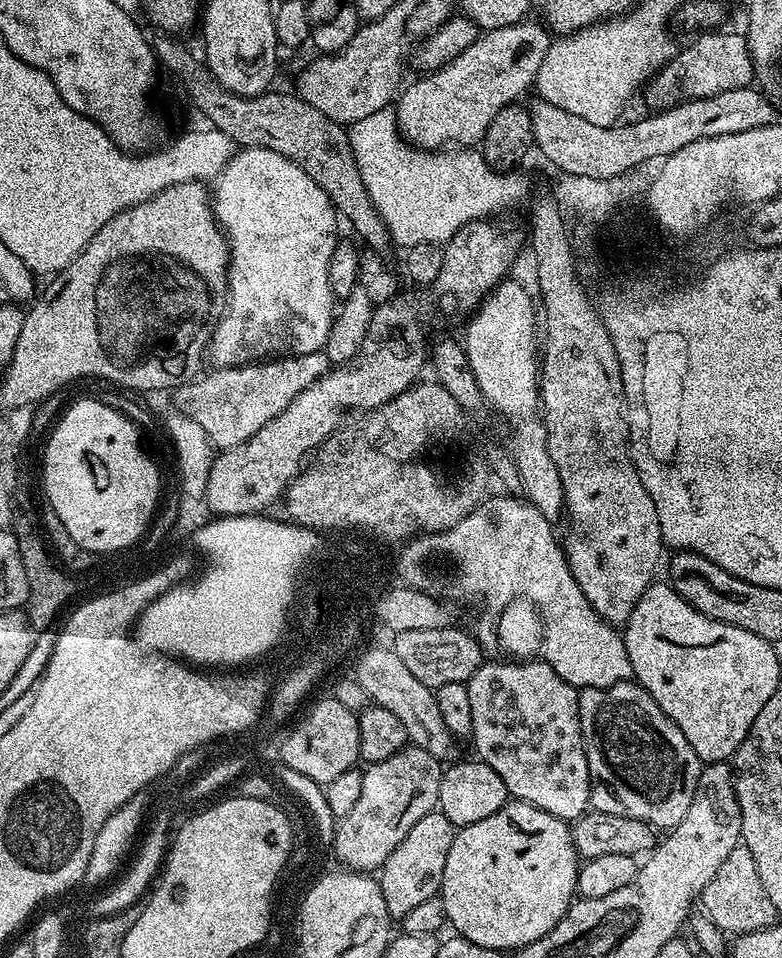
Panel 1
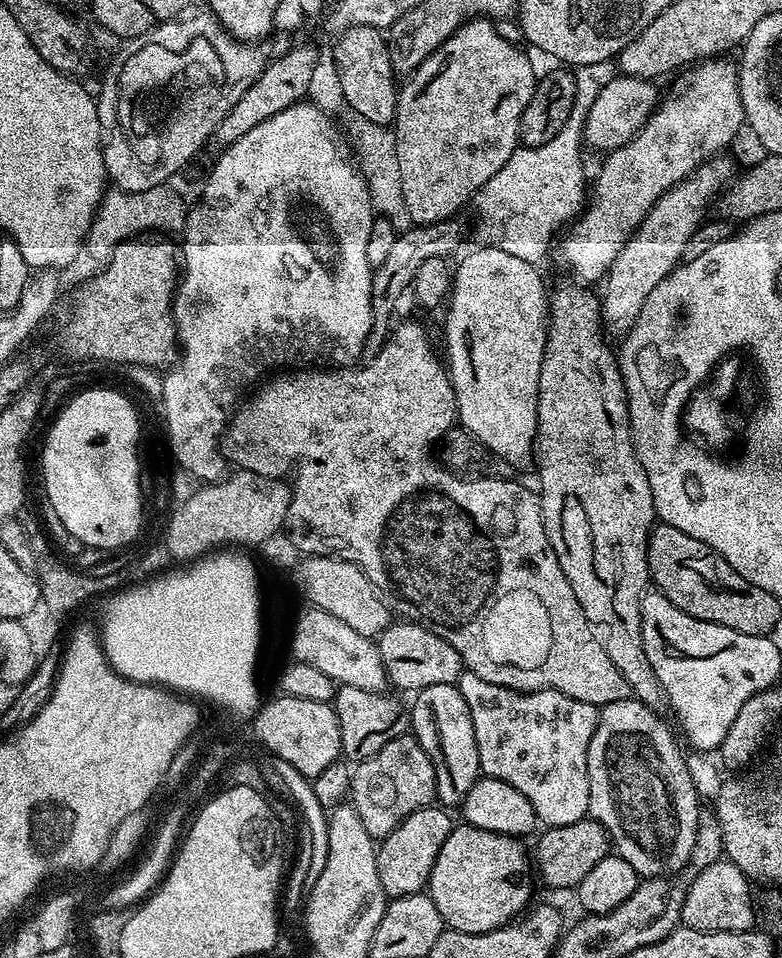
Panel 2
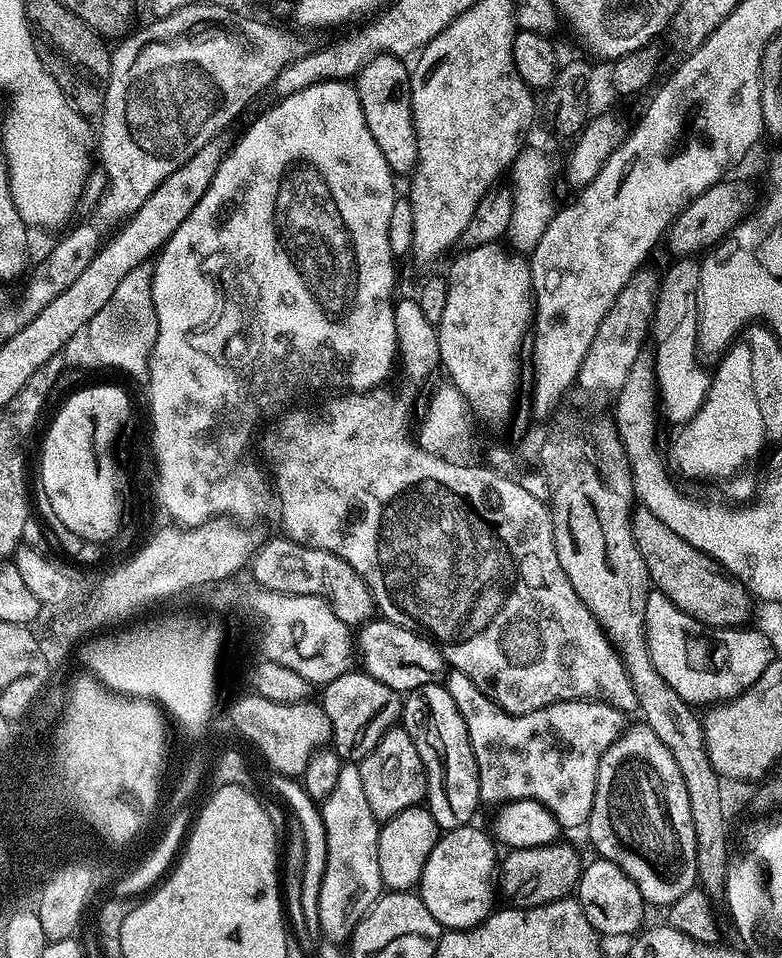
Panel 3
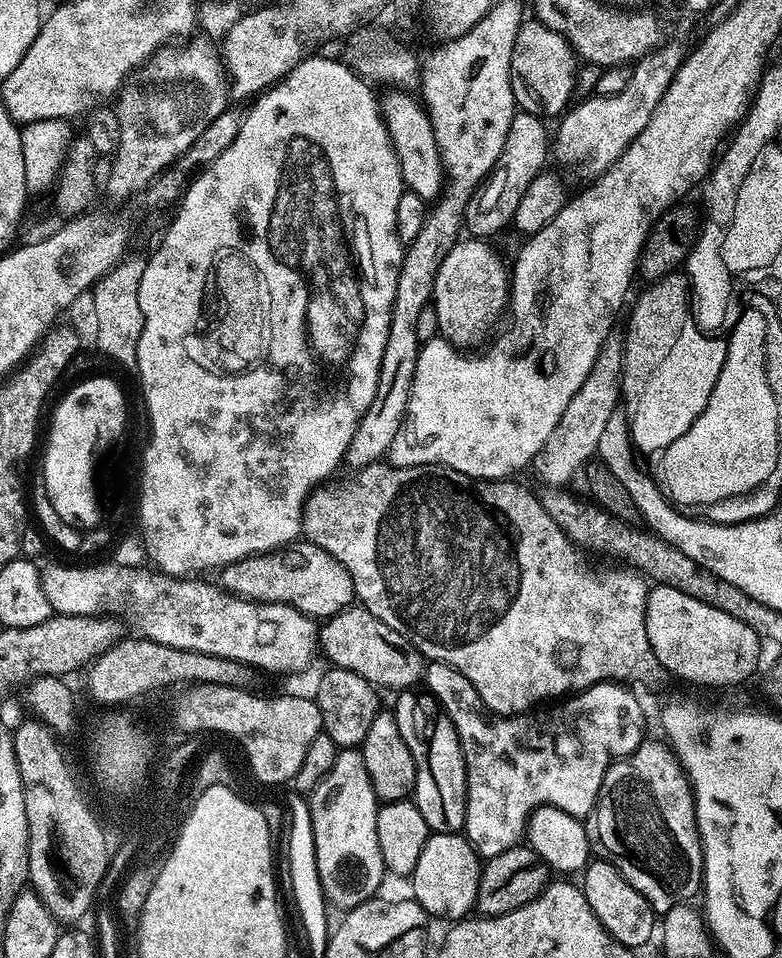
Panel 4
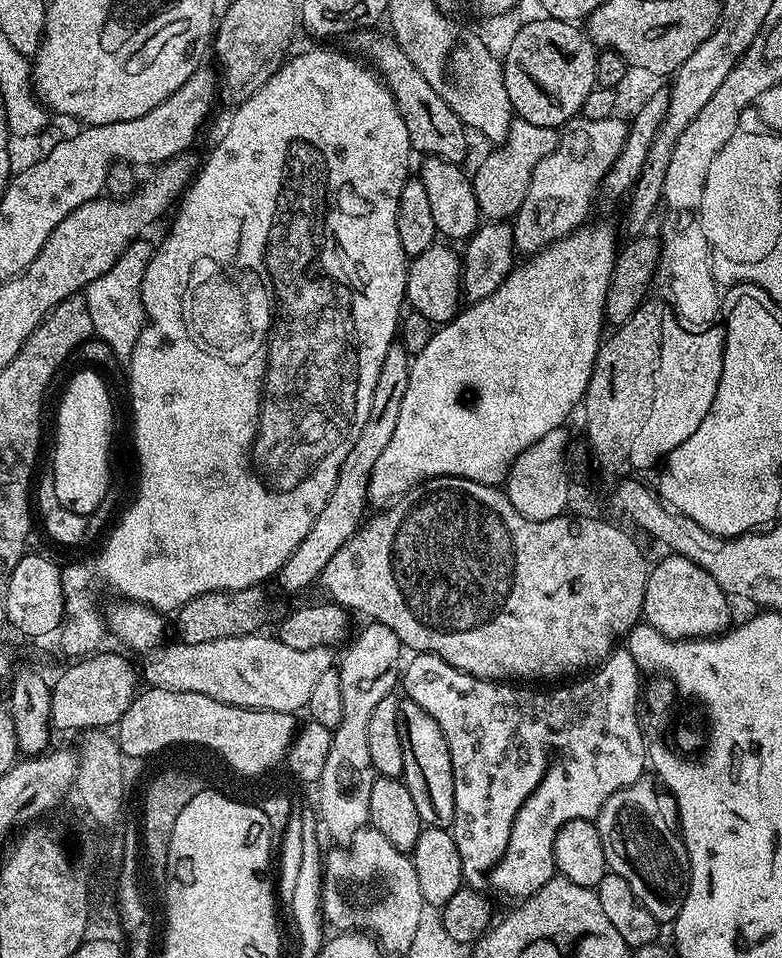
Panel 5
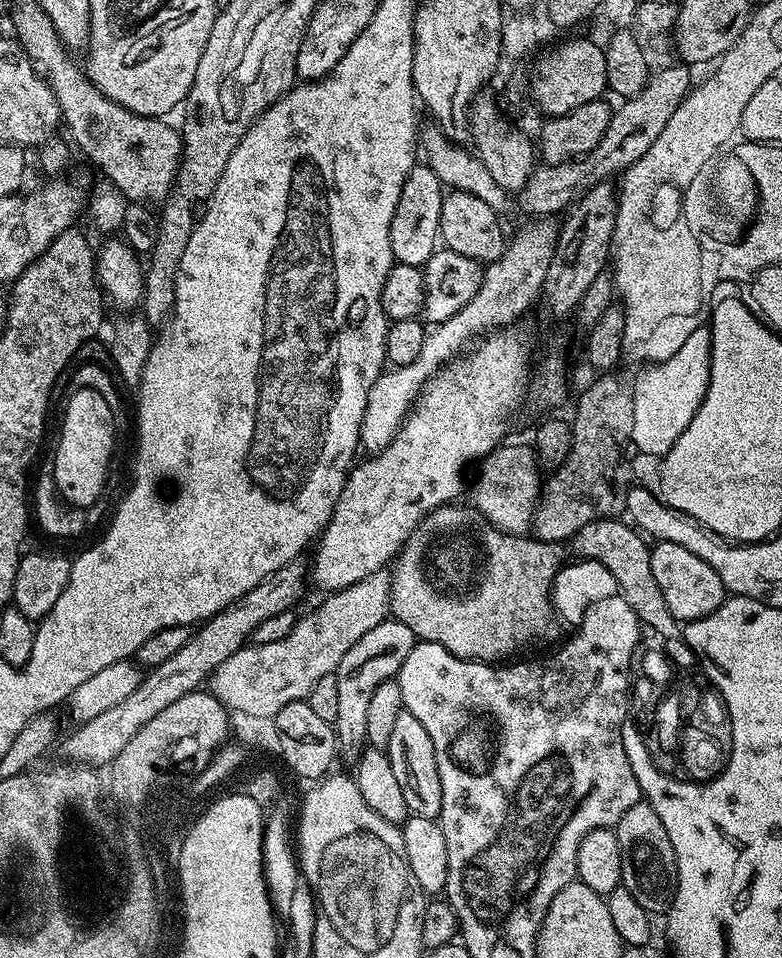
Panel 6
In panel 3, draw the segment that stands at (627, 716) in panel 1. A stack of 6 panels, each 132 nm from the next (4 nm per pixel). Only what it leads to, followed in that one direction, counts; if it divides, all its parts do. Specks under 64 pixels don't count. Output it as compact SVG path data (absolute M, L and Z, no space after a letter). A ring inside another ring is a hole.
M637 722L633 728L632 725L625 727L624 731L620 733L620 737L608 747L606 754L602 754L602 758L598 762L594 806L587 809L586 816L588 816L588 836L592 839L593 846L596 847L595 855L618 865L634 882L634 886L638 886L642 898L649 905L673 904L678 902L678 898L682 898L682 894L697 887L696 839L694 838L694 822L690 818L690 798L686 798L686 782L682 782L682 770L678 770L678 762L674 762L674 754L670 754L670 750L666 750L666 746L662 746L662 738L658 738L658 734L654 734L654 730L650 730L647 724Z

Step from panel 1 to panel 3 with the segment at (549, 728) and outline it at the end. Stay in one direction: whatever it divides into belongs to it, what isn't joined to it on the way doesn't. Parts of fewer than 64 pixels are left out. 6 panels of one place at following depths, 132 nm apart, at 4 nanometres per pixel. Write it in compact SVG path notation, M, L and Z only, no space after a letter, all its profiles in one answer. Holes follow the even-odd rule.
M455 670L449 671L446 676L446 687L450 698L454 698L454 702L458 706L458 710L462 714L462 718L466 722L466 730L470 734L470 746L474 750L474 762L478 762L478 786L480 787L480 798L485 805L487 804L496 804L495 806L503 806L509 804L511 800L536 800L539 804L544 804L548 808L553 810L561 810L560 808L581 808L581 810L587 810L594 806L594 790L596 789L596 779L598 778L598 762L602 758L602 754L606 754L608 747L620 737L620 733L624 731L626 727L626 716L625 713L620 712L614 705L609 704L602 700L597 700L595 698L589 698L587 700L559 700L556 704L556 712L560 712L560 718L564 720L564 744L558 744L558 748L562 750L562 754L558 758L550 758L550 762L540 756L528 756L530 760L524 764L512 764L512 738L502 738L506 730L516 730L516 724L512 722L512 719L515 718L514 714L510 714L506 710L502 710L498 707L495 702L490 698L486 698L486 694L482 694L478 690L478 686L474 686L474 682L470 682L470 678L466 678L464 672L457 672Z

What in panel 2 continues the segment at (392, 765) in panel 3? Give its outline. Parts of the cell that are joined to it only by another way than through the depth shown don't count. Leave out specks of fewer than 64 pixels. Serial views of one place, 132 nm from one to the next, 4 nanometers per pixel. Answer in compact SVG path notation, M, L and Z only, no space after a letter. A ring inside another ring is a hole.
M405 734L386 742L378 754L359 761L352 774L352 790L350 803L355 808L358 818L362 818L362 826L374 838L389 836L403 820L414 810L429 807L436 800L436 768L428 757L429 749L419 744L415 735Z

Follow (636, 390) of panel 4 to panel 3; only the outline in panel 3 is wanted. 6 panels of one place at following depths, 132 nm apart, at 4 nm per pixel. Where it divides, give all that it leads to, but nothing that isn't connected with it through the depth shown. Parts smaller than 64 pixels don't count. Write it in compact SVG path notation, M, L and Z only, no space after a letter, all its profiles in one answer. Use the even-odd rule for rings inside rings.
M679 257L672 263L654 292L650 340L654 342L652 369L659 411L661 408L663 416L675 426L682 426L692 420L701 408L711 384L711 375L698 360L700 263L689 257Z

